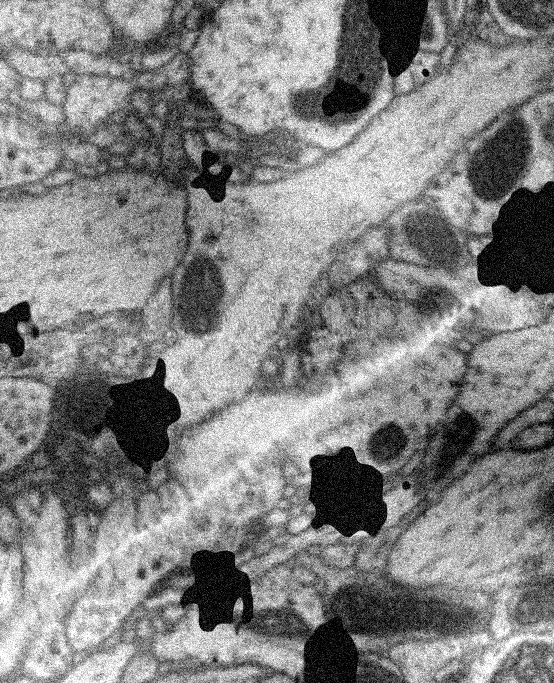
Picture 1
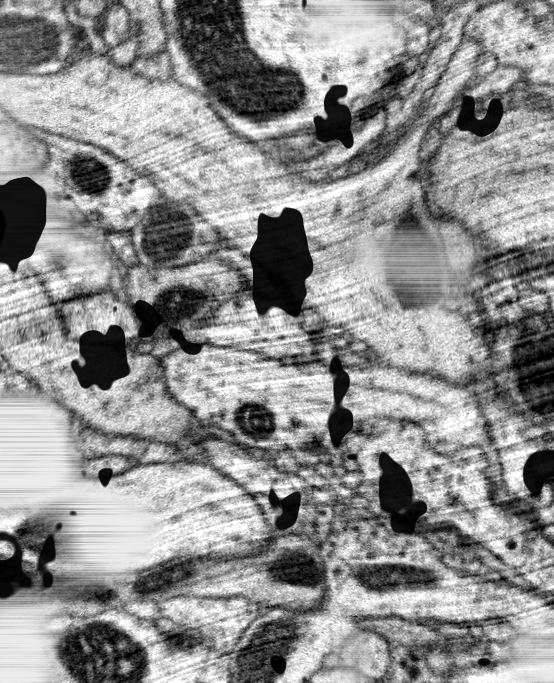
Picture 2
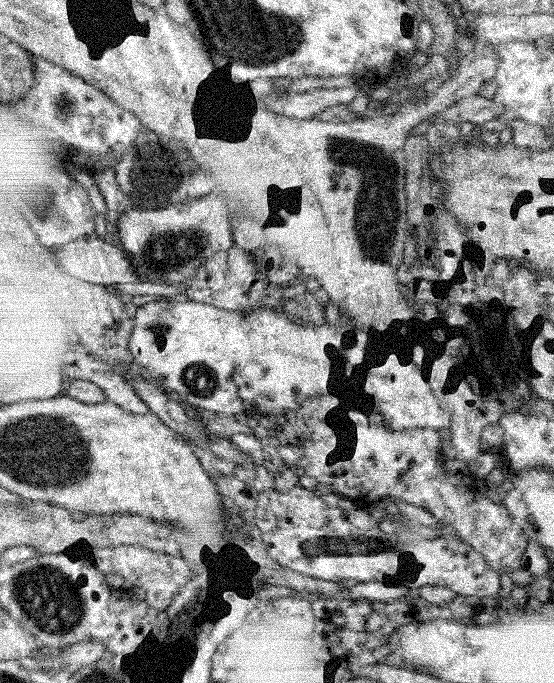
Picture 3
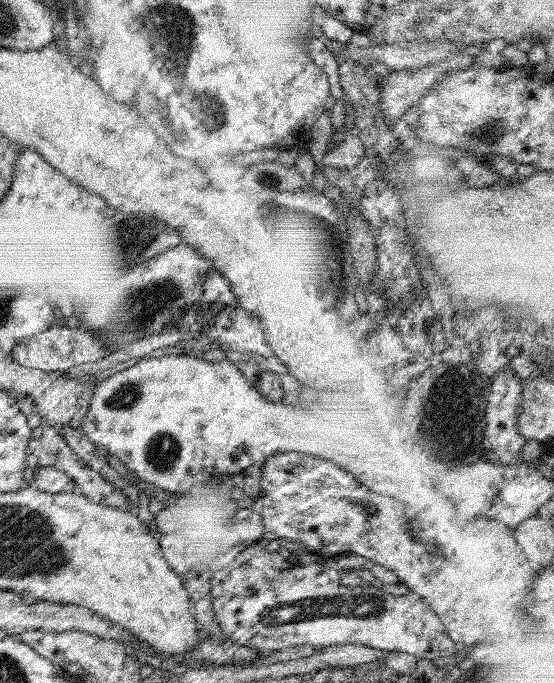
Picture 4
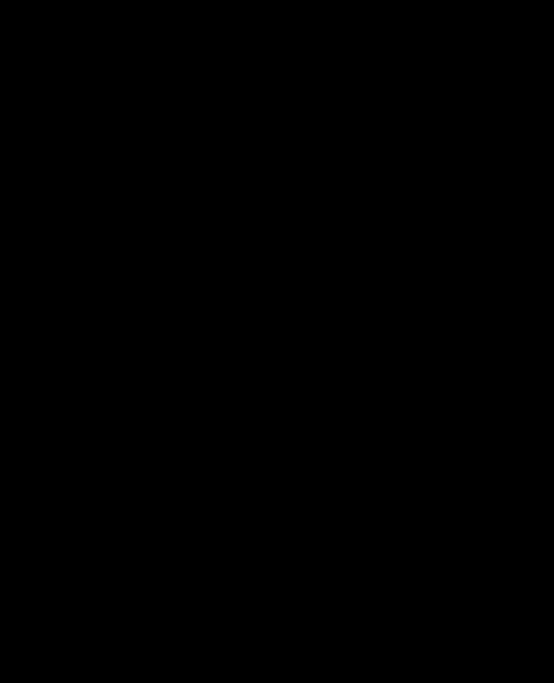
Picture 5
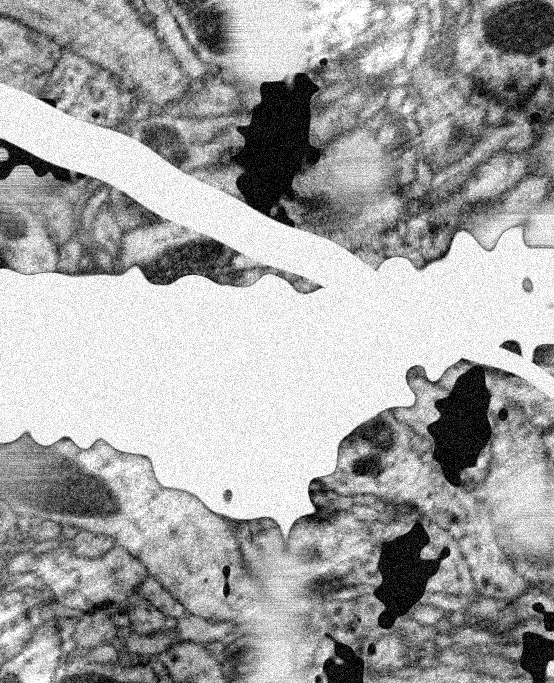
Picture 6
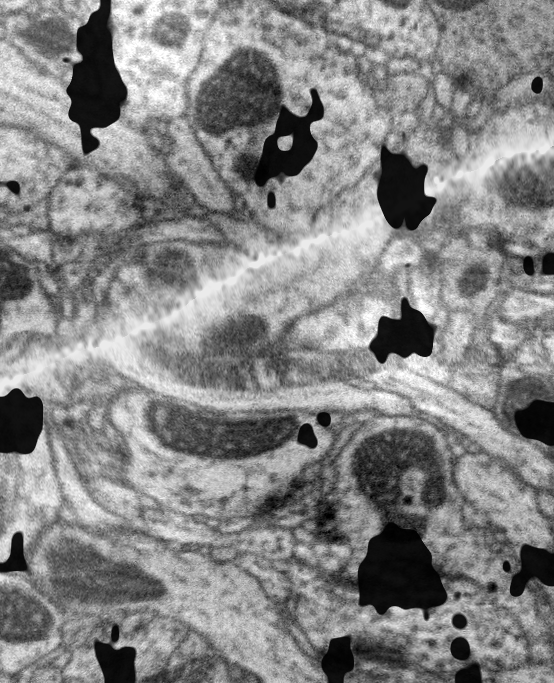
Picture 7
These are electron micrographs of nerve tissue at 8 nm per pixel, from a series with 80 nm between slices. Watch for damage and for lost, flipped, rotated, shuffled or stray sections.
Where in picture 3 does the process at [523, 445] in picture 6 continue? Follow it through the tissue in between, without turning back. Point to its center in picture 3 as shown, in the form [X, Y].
[548, 512]

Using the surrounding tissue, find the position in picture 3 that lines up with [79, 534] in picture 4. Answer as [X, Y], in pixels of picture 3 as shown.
[120, 444]

